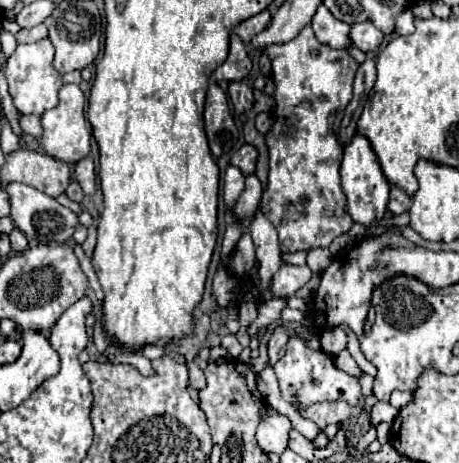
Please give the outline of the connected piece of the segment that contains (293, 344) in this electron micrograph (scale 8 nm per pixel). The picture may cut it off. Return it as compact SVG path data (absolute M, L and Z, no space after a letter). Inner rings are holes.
M291 337L287 343L287 353L281 361L273 365L273 371L279 379L281 397L293 405L293 409L299 413L301 407L321 403L321 401L337 401L345 399L353 407L357 405L361 397L361 385L357 377L347 375L345 371L339 371L333 363L333 357L327 355L321 349L309 349L309 345L301 337Z

